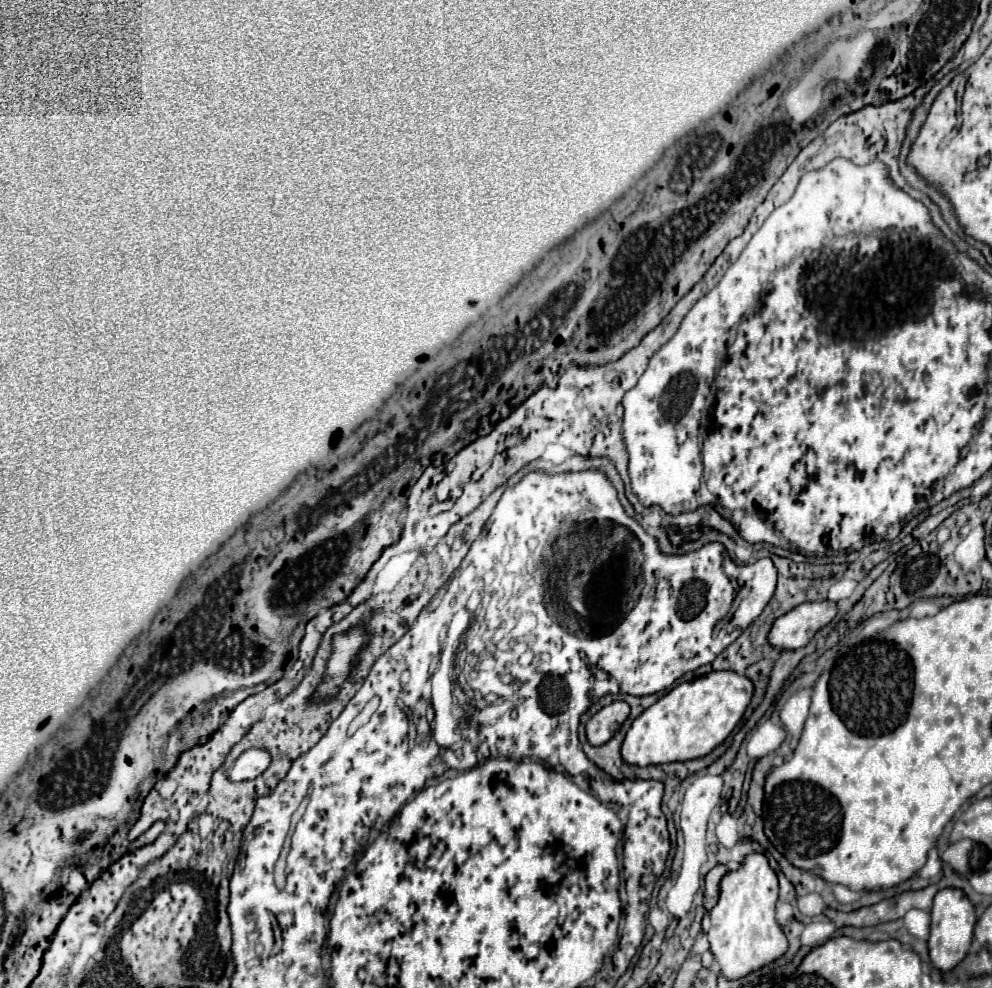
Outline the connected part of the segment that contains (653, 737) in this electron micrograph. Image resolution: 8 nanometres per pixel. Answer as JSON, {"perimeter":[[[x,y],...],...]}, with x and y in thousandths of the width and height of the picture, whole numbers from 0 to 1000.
{"perimeter":[[[716,680],[698,690],[688,690],[637,731],[627,753],[627,767],[641,775],[708,767],[738,743],[758,702],[760,692],[744,680]]]}

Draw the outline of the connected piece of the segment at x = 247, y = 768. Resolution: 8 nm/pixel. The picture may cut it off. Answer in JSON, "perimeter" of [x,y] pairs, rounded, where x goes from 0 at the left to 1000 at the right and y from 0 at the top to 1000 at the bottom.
{"perimeter":[[[254,757],[254,759],[248,759],[236,771],[236,775],[230,781],[230,787],[234,787],[236,791],[254,789],[254,787],[262,785],[270,775],[272,775],[272,761],[264,759],[264,757]]]}

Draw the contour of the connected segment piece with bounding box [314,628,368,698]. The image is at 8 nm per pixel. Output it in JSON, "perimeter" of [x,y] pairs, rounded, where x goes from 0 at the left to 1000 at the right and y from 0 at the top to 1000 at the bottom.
{"perimeter":[[[355,636],[351,638],[351,642],[341,642],[337,646],[337,660],[335,660],[335,666],[331,668],[329,688],[319,696],[319,702],[317,702],[319,706],[331,706],[341,700],[347,686],[351,686],[357,674],[357,666],[363,654],[367,654],[367,650],[371,650],[371,646],[367,646],[365,636]]]}

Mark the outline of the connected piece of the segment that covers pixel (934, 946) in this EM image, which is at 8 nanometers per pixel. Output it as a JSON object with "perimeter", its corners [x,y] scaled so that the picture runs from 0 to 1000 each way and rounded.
{"perimeter":[[[952,899],[944,905],[942,917],[940,917],[940,939],[935,949],[935,962],[938,962],[938,972],[942,980],[946,980],[948,984],[958,984],[972,972],[980,955],[982,935],[984,935],[982,917],[970,901]]]}

